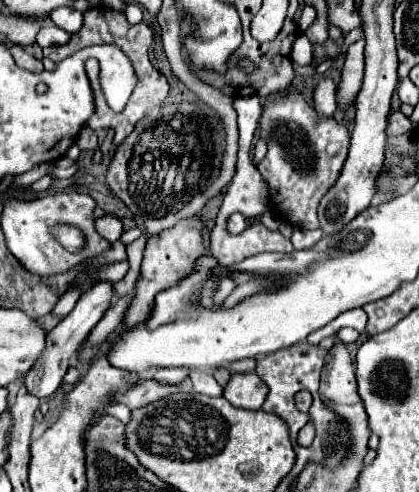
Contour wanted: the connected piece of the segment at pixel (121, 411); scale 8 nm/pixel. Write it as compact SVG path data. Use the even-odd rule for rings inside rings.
M122 403L108 405L105 408L105 411L108 415L118 418L124 424L127 424L127 422L130 420L131 411L126 405Z

